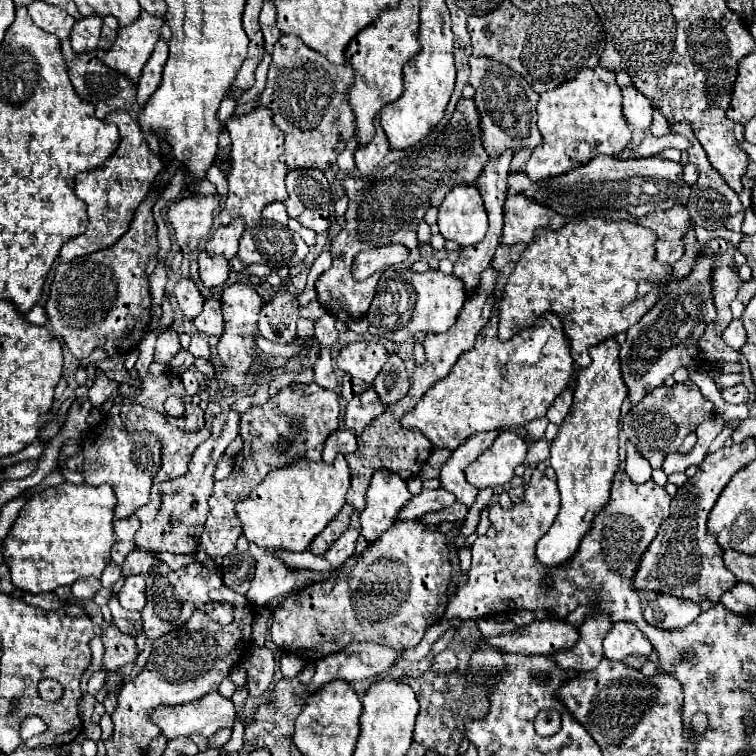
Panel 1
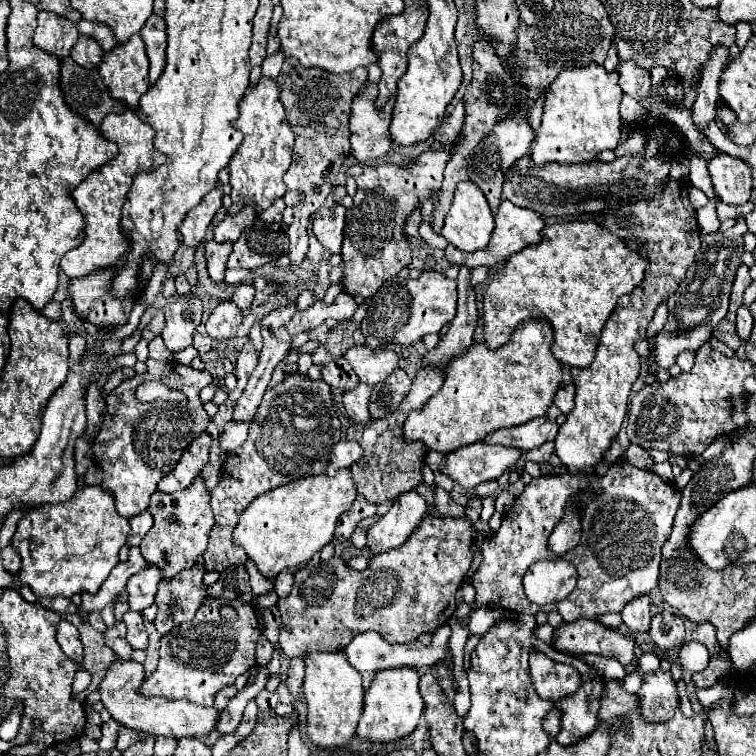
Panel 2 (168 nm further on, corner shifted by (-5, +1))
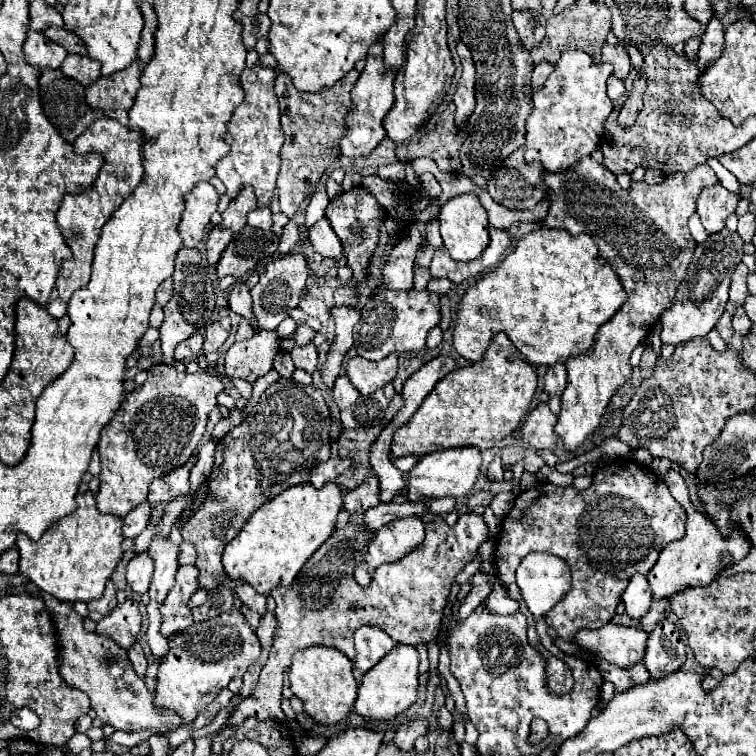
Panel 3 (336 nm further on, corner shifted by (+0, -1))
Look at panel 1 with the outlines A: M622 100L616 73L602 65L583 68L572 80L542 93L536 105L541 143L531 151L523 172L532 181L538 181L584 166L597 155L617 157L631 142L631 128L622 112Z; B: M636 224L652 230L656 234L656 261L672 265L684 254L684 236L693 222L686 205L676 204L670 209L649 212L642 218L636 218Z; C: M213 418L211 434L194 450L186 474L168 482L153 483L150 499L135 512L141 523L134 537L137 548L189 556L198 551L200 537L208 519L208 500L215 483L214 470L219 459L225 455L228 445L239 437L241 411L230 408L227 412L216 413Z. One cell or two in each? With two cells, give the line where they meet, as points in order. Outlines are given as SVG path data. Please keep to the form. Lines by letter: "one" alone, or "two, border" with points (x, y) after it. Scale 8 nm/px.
A: one
B: one
C: one

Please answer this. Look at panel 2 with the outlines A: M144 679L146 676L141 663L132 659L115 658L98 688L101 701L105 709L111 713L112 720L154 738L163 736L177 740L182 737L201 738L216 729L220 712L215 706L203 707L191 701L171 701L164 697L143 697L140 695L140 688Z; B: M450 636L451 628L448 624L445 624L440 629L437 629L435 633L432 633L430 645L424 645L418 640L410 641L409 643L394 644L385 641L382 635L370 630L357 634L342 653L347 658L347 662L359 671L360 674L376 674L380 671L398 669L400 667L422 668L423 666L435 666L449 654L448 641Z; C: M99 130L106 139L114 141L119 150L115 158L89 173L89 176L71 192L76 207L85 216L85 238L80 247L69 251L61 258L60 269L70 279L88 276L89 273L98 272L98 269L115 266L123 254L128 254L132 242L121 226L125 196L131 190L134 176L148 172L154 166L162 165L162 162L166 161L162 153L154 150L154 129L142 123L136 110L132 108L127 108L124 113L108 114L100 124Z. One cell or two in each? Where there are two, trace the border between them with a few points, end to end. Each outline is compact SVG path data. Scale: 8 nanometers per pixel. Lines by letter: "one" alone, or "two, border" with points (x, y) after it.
A: one
B: one
C: one

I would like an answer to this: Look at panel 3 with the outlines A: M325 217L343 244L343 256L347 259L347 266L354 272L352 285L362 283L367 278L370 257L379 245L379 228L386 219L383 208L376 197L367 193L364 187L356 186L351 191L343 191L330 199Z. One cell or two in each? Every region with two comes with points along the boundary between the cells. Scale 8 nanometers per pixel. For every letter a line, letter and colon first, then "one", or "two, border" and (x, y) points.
A: one

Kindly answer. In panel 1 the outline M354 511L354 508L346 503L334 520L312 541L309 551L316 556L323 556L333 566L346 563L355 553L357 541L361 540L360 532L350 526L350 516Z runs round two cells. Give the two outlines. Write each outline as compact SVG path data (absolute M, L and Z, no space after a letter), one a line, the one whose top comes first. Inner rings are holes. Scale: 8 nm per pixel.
M346 503L341 508L340 513L334 517L334 520L316 536L315 541L312 541L309 551L316 556L323 556L324 553L327 553L333 542L340 538L343 532L350 527L350 516L354 514L354 511L354 508Z
M353 526L343 532L343 534L333 542L327 553L323 557L332 563L333 566L339 566L347 562L347 559L355 553L356 543L361 540L361 534Z

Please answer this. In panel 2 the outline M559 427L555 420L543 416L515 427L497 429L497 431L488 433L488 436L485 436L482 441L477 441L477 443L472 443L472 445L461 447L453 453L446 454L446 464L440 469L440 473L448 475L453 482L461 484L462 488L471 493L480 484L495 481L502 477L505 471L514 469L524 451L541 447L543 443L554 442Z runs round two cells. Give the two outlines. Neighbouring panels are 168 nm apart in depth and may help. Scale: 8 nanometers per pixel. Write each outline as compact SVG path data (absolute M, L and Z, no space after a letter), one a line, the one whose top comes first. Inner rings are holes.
M547 416L536 417L528 423L488 433L482 442L528 451L541 447L543 443L554 442L559 427L555 420L550 420Z
M477 441L446 454L446 464L440 473L448 475L471 493L480 484L495 481L505 471L514 469L523 452L519 448Z

